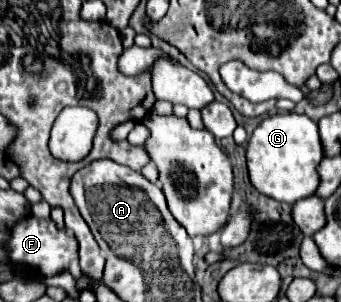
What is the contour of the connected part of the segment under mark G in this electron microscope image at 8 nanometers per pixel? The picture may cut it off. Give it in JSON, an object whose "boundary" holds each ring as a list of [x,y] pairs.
{"boundary":[[[274,114],[260,122],[252,132],[246,148],[250,184],[264,196],[294,204],[306,196],[312,196],[320,178],[316,166],[322,160],[322,144],[318,126],[304,114]]]}

